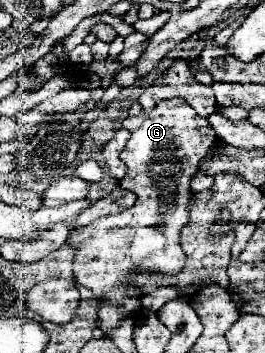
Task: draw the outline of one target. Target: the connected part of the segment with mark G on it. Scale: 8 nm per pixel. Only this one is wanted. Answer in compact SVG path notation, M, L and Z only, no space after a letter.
M173 98L171 102L161 102L161 106L155 106L151 112L141 112L139 116L127 116L123 120L123 128L127 128L131 132L131 138L127 142L127 146L121 152L121 160L127 164L127 176L119 182L121 188L133 190L137 194L137 202L125 210L119 212L115 216L105 216L95 220L89 226L71 230L67 244L77 248L75 260L73 260L73 276L79 284L83 284L85 288L93 290L95 294L105 294L107 300L101 304L99 308L99 318L97 318L97 328L101 328L105 332L105 336L111 334L113 328L117 328L121 324L121 320L135 318L139 320L139 312L141 312L141 302L139 302L139 290L133 286L127 286L123 282L127 282L133 274L135 266L141 268L149 268L153 272L161 272L161 274L177 274L183 264L185 264L185 254L181 250L181 246L177 244L177 234L181 232L181 228L185 226L187 218L189 218L189 198L193 196L189 190L189 182L195 176L195 172L199 170L199 162L205 156L205 150L209 150L209 146L213 146L217 134L215 130L209 126L209 122L201 116L197 116L197 112L181 98Z

